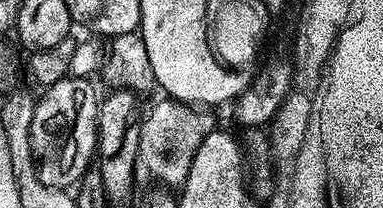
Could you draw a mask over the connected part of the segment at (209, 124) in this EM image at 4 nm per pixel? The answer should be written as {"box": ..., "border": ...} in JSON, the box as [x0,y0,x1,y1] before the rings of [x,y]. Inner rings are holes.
{"box":[139,100,217,188],"border":[[[162,100],[139,123],[139,162],[152,166],[157,177],[168,187],[179,188],[189,176],[193,156],[201,148],[201,140],[217,129],[217,122],[210,109],[196,108],[186,102]]]}

